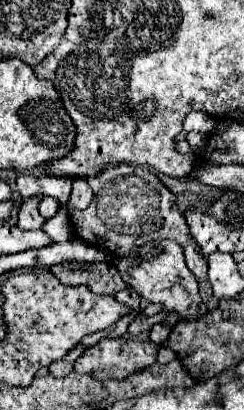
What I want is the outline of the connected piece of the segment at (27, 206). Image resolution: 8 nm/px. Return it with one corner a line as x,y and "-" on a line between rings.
33,196
33,198
29,198
29,200
25,200
21,204
21,208
19,208
19,222
17,222
17,226
21,230
39,230
43,226
45,220
37,212
37,204
39,202
41,202
41,198

